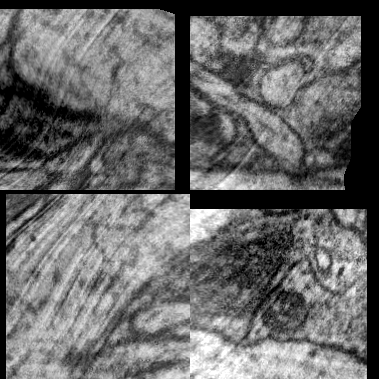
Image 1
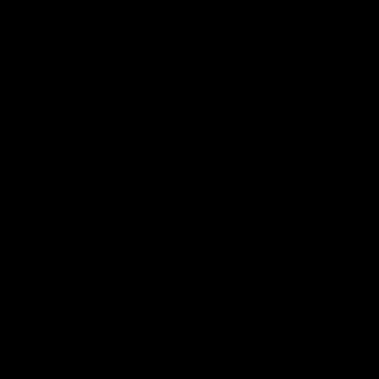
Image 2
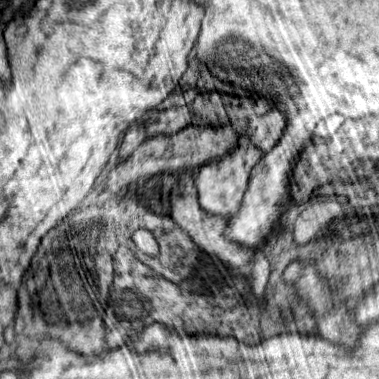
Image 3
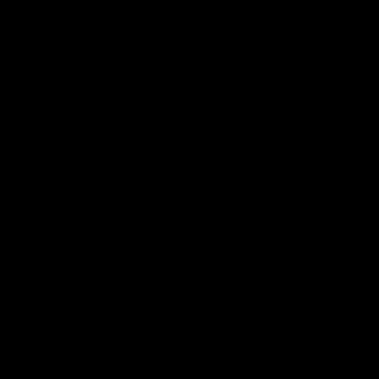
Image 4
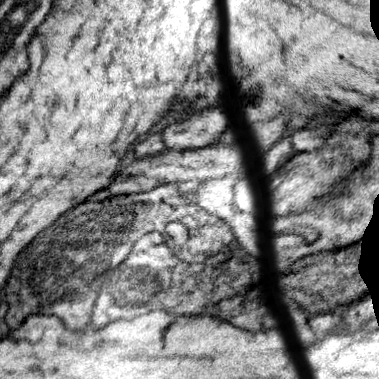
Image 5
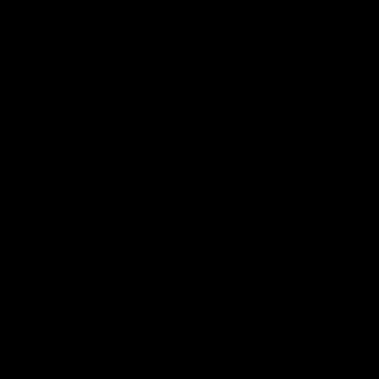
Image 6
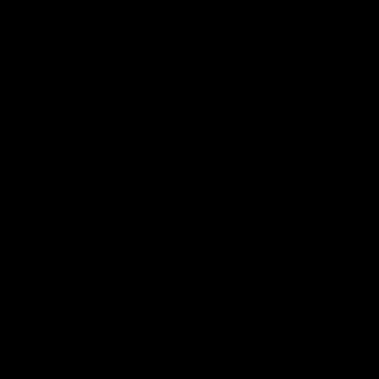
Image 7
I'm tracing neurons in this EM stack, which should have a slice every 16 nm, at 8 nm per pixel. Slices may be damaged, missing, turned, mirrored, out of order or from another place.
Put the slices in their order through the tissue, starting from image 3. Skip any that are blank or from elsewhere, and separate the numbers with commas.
3, 5, 1

